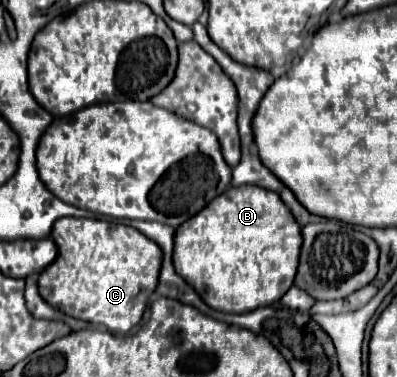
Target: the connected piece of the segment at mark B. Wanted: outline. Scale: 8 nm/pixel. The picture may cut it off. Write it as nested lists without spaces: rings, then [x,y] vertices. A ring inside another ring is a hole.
[[[237,186],[225,190],[225,194],[213,198],[205,210],[197,212],[185,226],[175,230],[173,266],[189,286],[201,294],[213,310],[221,312],[251,312],[259,306],[269,306],[281,300],[281,296],[293,286],[293,278],[301,252],[301,226],[289,214],[289,208],[271,190],[259,186]]]

